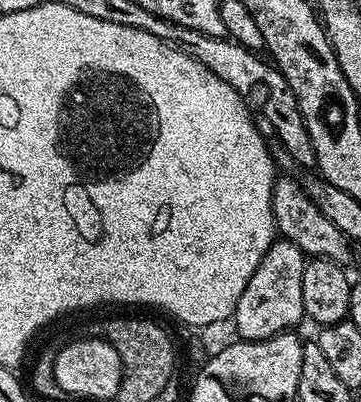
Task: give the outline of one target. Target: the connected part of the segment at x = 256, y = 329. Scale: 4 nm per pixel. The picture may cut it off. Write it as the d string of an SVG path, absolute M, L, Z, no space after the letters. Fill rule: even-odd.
M286 240L272 241L270 248L261 256L261 260L255 263L253 276L247 279L245 292L239 294L237 301L233 303L233 321L235 320L235 330L240 339L245 342L256 342L272 338L278 334L286 334L296 329L295 325L299 321L304 321L303 293L301 292L301 280L303 270L307 267L308 259L297 244Z

